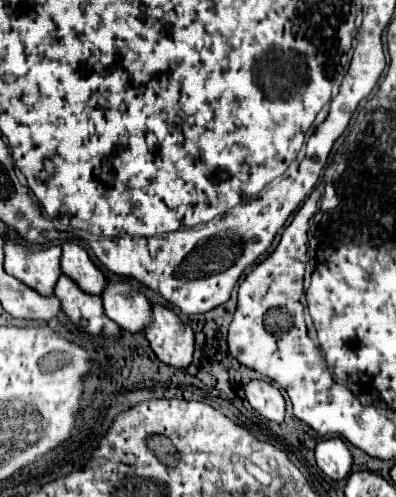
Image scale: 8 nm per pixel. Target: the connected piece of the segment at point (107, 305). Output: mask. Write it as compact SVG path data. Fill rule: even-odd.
M128 281L108 283L102 293L102 303L106 315L124 331L142 333L148 327L148 321L152 321L152 307L148 299Z

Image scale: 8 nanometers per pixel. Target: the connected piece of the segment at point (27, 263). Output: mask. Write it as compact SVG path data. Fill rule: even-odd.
M6 241L4 243L4 269L26 283L40 295L48 297L54 293L54 285L60 277L60 247L52 245L46 249L32 251L26 245Z

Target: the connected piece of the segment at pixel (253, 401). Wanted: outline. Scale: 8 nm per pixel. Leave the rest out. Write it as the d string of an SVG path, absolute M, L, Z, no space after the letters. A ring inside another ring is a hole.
M250 381L246 385L246 399L264 419L274 423L284 421L284 397L276 385L266 381Z

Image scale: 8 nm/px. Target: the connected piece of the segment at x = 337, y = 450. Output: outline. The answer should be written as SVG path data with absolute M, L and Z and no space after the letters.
M324 439L316 445L316 463L330 479L340 481L350 473L352 453L342 439Z

